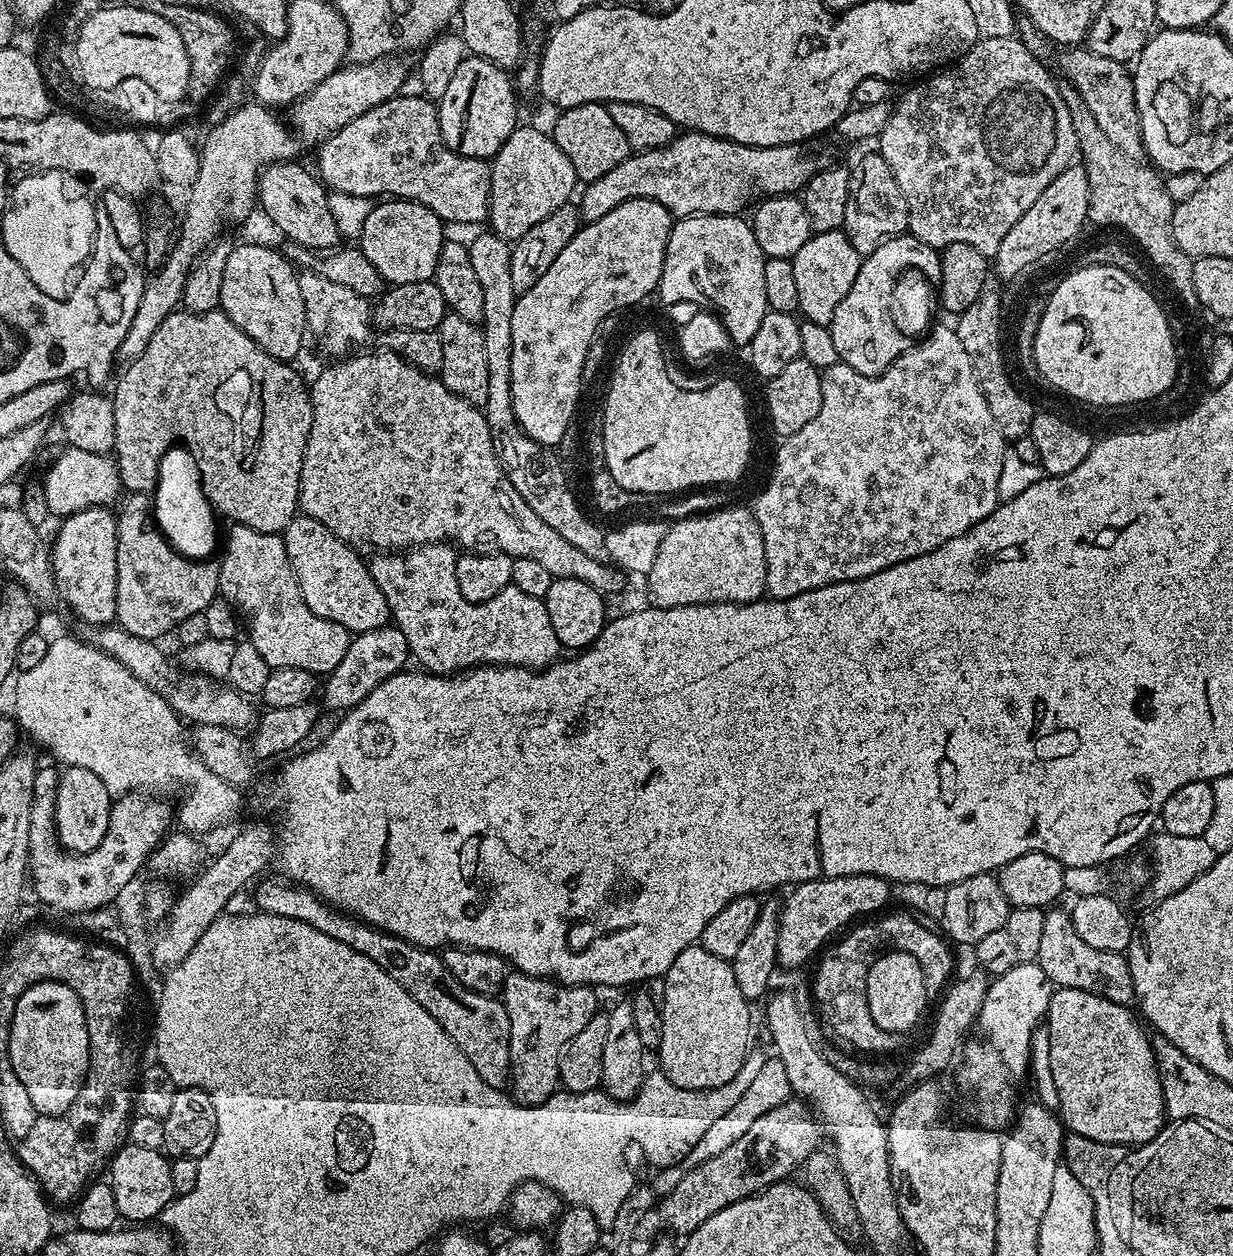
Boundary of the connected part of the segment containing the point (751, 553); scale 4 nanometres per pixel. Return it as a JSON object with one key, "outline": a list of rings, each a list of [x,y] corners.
{"outline":[[[724,508],[721,512],[712,512],[709,516],[692,516],[689,520],[680,520],[673,528],[669,527],[662,538],[662,546],[658,546],[658,558],[654,558],[654,566],[650,566],[648,576],[648,599],[651,607],[673,608],[674,606],[690,606],[691,604],[749,604],[761,599],[766,592],[766,546],[762,546],[762,530],[758,526],[755,515],[744,508]]]}

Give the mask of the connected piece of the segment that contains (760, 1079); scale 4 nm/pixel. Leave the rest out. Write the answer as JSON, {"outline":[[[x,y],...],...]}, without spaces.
{"outline":[[[775,1056],[765,1059],[762,1068],[758,1070],[757,1077],[754,1078],[754,1082],[750,1082],[749,1089],[738,1098],[737,1105],[735,1105],[729,1113],[718,1118],[717,1121],[702,1134],[701,1141],[690,1150],[690,1154],[674,1166],[659,1168],[652,1174],[654,1176],[648,1181],[648,1187],[651,1193],[653,1193],[656,1198],[670,1194],[671,1190],[674,1190],[674,1188],[682,1182],[690,1170],[696,1169],[704,1162],[708,1162],[710,1158],[714,1158],[715,1155],[722,1154],[731,1143],[738,1142],[739,1138],[742,1138],[742,1136],[746,1134],[746,1131],[750,1130],[751,1123],[753,1123],[755,1119],[760,1118],[762,1114],[768,1113],[774,1106],[784,1104],[785,1101],[791,1097],[791,1094],[789,1079],[786,1078],[786,1068],[782,1065],[781,1060]]]}

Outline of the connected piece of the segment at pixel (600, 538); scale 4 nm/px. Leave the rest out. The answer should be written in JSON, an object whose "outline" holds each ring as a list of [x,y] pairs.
{"outline":[[[485,230],[468,244],[470,266],[474,266],[474,275],[482,286],[482,310],[484,318],[482,331],[486,346],[486,370],[488,385],[486,398],[482,405],[484,417],[492,431],[492,440],[496,443],[496,454],[500,457],[500,465],[510,478],[514,490],[526,498],[530,510],[551,526],[555,532],[562,534],[570,546],[578,546],[582,554],[590,558],[608,560],[608,551],[604,541],[605,529],[599,528],[586,513],[580,509],[572,488],[568,485],[565,465],[561,463],[557,453],[551,447],[534,442],[520,429],[514,414],[512,401],[512,375],[510,374],[510,358],[514,350],[514,333],[510,331],[510,322],[514,318],[514,306],[518,293],[514,290],[514,278],[510,274],[513,245],[491,230]]]}

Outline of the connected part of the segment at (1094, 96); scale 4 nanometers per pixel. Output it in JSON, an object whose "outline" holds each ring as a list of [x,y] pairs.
{"outline":[[[1072,46],[1060,56],[1060,68],[1065,72],[1067,83],[1086,102],[1086,110],[1094,114],[1094,122],[1104,131],[1106,138],[1126,154],[1126,158],[1143,161],[1144,139],[1140,129],[1140,115],[1136,109],[1136,86],[1132,81],[1132,72],[1121,61],[1114,58],[1102,58],[1102,54],[1094,54],[1087,46]]]}

